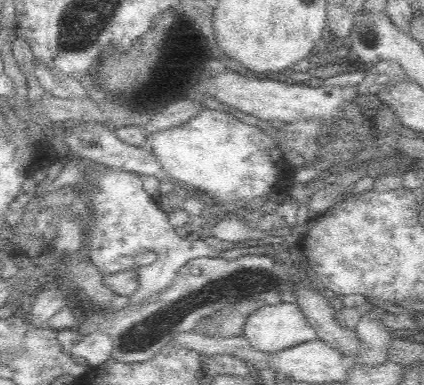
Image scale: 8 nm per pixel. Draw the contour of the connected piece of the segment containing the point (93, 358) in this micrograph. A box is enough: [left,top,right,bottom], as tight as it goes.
[66,332,114,368]

